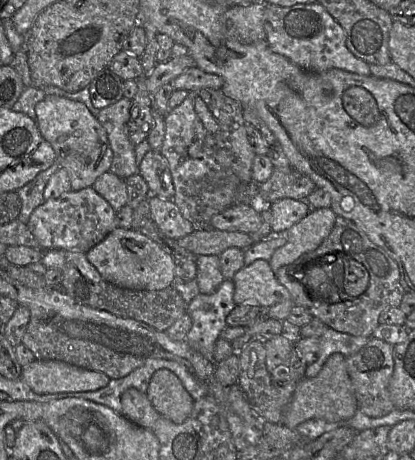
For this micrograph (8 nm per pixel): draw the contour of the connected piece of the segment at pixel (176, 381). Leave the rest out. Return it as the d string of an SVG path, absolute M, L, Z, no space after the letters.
M167 369L157 370L152 375L146 395L155 410L175 424L186 421L195 403L181 380Z

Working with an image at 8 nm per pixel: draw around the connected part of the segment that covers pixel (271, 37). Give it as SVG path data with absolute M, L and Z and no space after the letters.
M318 2L290 7L266 4L263 24L265 41L270 49L305 71L323 73L335 68L364 76L371 75L369 64L347 48L341 25Z

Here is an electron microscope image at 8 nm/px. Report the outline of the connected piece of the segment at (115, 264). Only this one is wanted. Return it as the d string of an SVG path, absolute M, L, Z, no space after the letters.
M118 226L103 241L86 252L86 257L106 281L130 290L158 291L172 287L176 279L171 251L166 251L161 245L133 229L124 229Z

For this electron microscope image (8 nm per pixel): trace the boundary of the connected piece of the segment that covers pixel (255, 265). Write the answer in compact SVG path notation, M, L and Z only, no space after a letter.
M257 259L241 268L232 279L234 302L261 308L291 299L288 290L277 280L268 261Z

